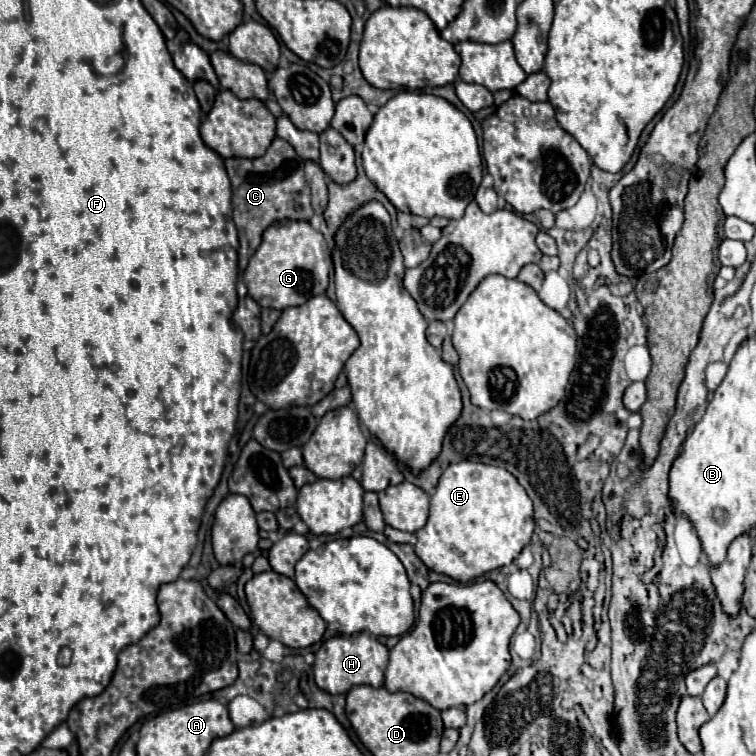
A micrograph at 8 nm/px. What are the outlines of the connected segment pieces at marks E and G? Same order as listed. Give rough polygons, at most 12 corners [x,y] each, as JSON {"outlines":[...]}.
{"outlines":[[[448,465],[414,549],[458,583],[534,533],[506,469]],[[266,229],[244,273],[268,309],[304,305],[328,287],[320,231]]]}

